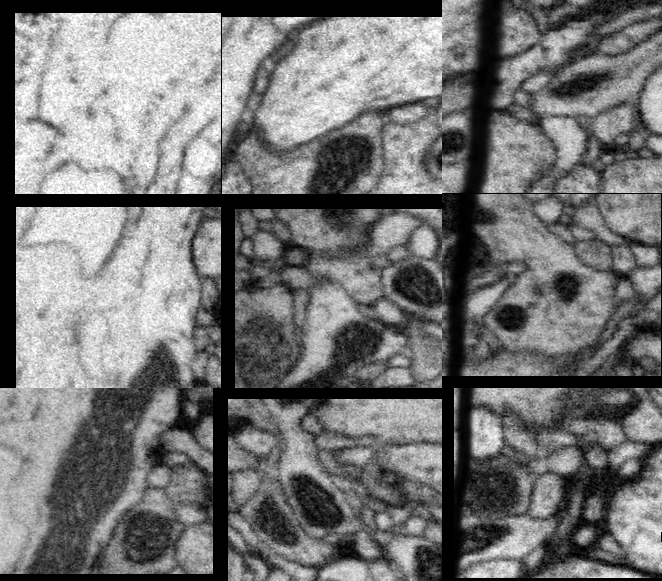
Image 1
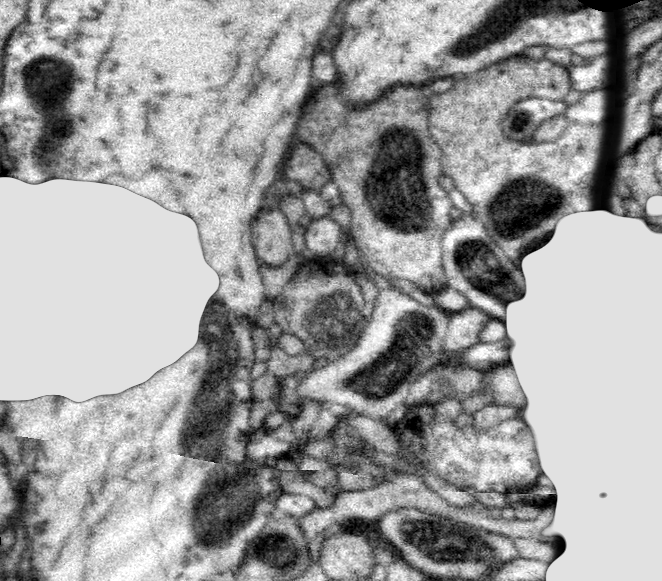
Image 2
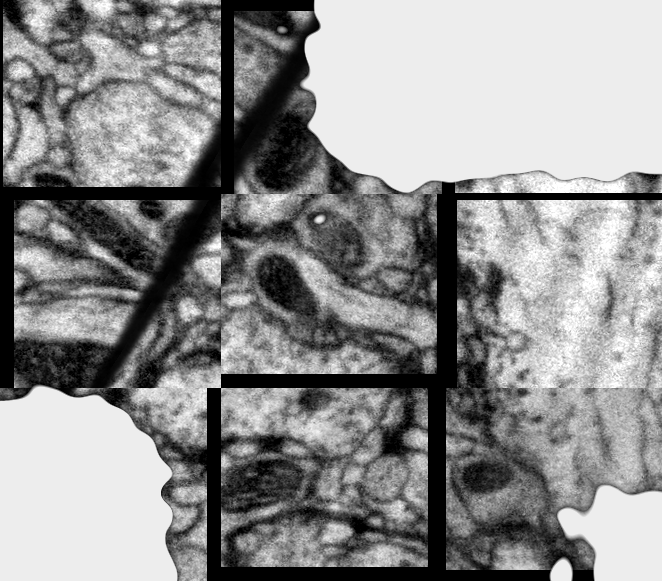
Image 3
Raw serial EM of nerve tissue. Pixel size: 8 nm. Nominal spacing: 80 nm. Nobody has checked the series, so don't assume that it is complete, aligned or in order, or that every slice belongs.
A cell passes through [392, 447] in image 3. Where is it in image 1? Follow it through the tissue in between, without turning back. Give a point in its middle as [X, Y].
[202, 552]

